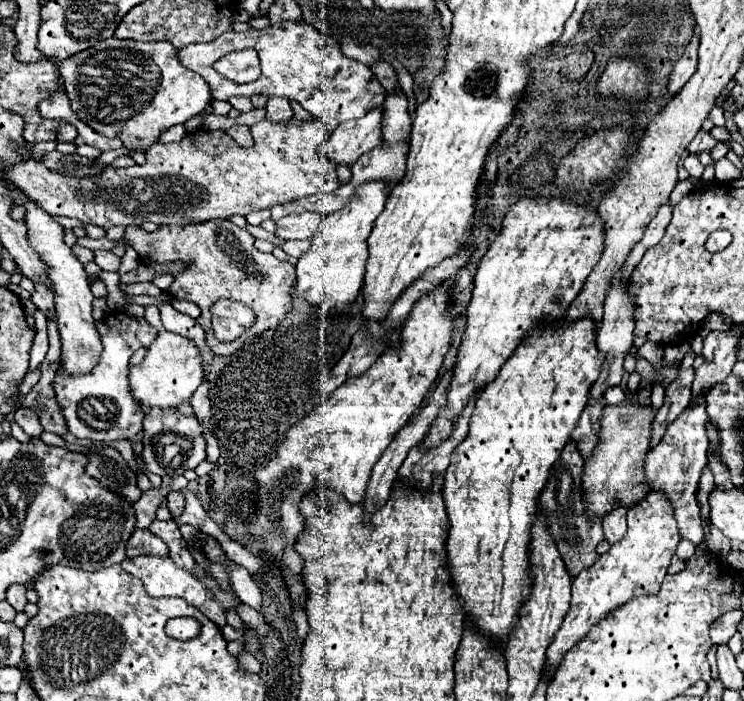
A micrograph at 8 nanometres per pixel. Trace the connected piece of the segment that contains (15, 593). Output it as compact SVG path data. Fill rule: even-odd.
M14 584L14 586L10 586L8 588L8 592L6 592L6 600L8 600L8 604L16 610L16 612L22 612L24 610L24 606L26 606L26 586L24 584Z

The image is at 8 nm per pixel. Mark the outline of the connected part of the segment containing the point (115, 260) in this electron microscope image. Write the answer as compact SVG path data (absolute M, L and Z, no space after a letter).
M96 250L94 252L96 254L96 264L102 268L102 270L106 270L106 272L118 272L118 268L120 268L120 258L118 256L114 256L110 250Z

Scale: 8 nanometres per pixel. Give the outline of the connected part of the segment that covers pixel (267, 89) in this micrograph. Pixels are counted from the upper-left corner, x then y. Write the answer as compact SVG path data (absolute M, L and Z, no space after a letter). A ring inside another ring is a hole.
M282 22L276 26L268 26L264 30L248 30L244 34L226 32L218 36L214 42L190 44L178 52L180 62L200 74L212 92L214 100L230 100L232 96L286 96L290 100L298 100L312 116L320 120L352 120L362 118L376 106L384 102L386 90L382 90L380 82L374 78L372 70L366 64L346 58L340 52L338 42L324 40L322 34L308 26L296 22ZM252 47L262 60L262 76L250 84L238 84L214 70L214 63L227 53Z

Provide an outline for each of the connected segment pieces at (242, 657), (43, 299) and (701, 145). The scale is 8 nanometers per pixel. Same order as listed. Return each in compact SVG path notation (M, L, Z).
M244 646L242 652L238 654L238 660L240 660L240 666L242 666L244 670L248 670L248 672L260 672L260 668L262 668L260 662L258 662L250 652L248 652L246 646Z
M32 280L34 282L34 292L32 292L32 302L44 312L48 314L50 308L54 308L54 294L50 292L50 288L42 286L42 282Z
M700 130L700 132L696 134L696 138L692 140L692 144L690 144L690 152L692 152L692 154L696 154L696 152L710 152L716 144L718 144L718 140L714 140L708 132Z

